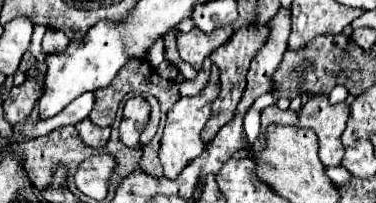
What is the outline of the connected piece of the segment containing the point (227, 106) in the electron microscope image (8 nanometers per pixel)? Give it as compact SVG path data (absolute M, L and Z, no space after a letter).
M251 23L251 25L235 31L233 37L211 55L213 65L217 65L219 73L221 73L221 91L219 91L219 97L213 101L211 119L203 127L203 143L205 145L211 143L211 139L219 133L219 129L223 125L227 125L235 117L235 107L237 107L237 103L239 103L239 99L241 99L241 95L245 91L245 75L249 71L249 63L255 57L255 53L263 47L265 39L267 39L267 25L253 25Z

